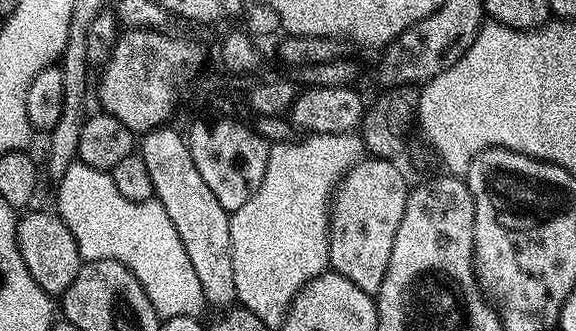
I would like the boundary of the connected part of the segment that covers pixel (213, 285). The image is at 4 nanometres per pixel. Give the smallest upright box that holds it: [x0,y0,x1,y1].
[139,127,237,311]

